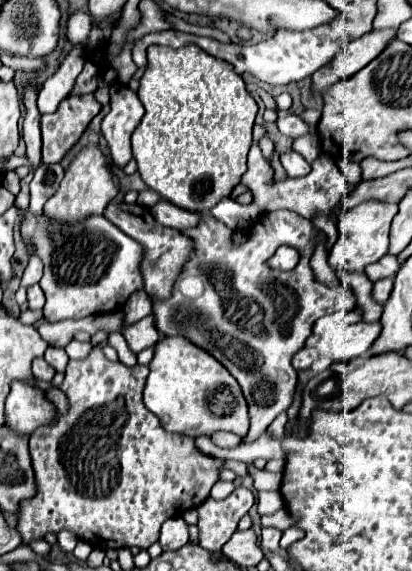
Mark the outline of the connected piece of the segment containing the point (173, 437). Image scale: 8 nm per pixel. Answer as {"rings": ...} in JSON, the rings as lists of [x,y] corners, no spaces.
{"rings":[[[96,346],[92,348],[92,352],[82,358],[82,360],[70,360],[68,362],[68,368],[66,368],[66,376],[64,376],[64,382],[60,384],[60,390],[66,394],[68,398],[68,412],[66,414],[58,414],[58,422],[54,426],[48,426],[46,430],[36,430],[32,436],[30,436],[30,456],[32,456],[32,466],[34,466],[34,472],[36,472],[36,484],[38,484],[38,492],[34,498],[22,502],[20,506],[20,514],[18,514],[18,532],[22,534],[22,540],[24,544],[32,542],[32,540],[40,540],[46,532],[54,532],[58,534],[60,530],[70,530],[74,532],[80,540],[84,542],[90,542],[94,548],[100,548],[100,550],[108,550],[108,548],[140,548],[140,550],[148,550],[160,536],[160,526],[164,520],[172,518],[172,516],[180,516],[182,512],[186,510],[192,510],[196,506],[200,506],[208,494],[210,494],[210,488],[218,482],[220,478],[220,470],[224,468],[224,462],[218,460],[218,458],[210,458],[206,454],[202,454],[196,446],[194,446],[194,440],[192,438],[186,438],[186,436],[178,436],[178,434],[170,434],[166,432],[160,424],[158,424],[158,418],[146,410],[144,402],[142,402],[142,390],[144,390],[144,384],[146,384],[146,378],[148,378],[148,366],[140,366],[136,364],[134,368],[128,368],[124,366],[122,362],[110,362],[104,354],[102,354],[102,346]]]}

